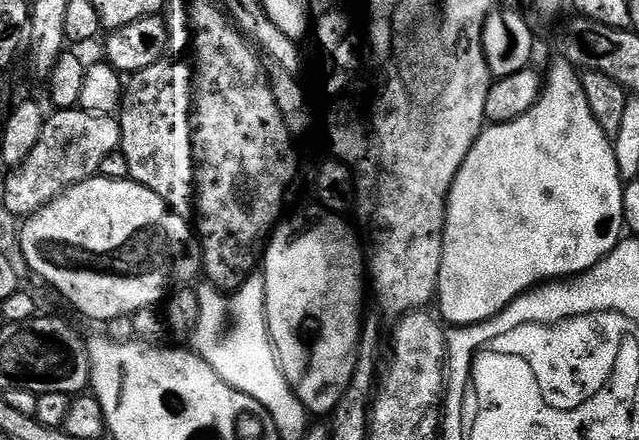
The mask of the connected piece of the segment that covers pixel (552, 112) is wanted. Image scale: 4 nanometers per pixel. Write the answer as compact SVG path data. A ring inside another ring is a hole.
M564 57L549 67L549 76L543 79L541 98L525 115L512 119L510 123L495 123L486 126L473 143L473 148L462 161L453 184L449 187L449 194L445 204L445 221L441 233L441 264L437 274L436 306L441 306L440 318L446 324L472 325L484 323L492 319L497 312L502 311L508 303L512 303L518 295L538 286L542 281L557 281L562 277L572 277L596 267L619 242L616 227L623 223L623 176L617 170L617 158L613 153L610 136L605 134L599 121L591 113L591 105L587 105L587 97L583 93L581 75L578 68Z

